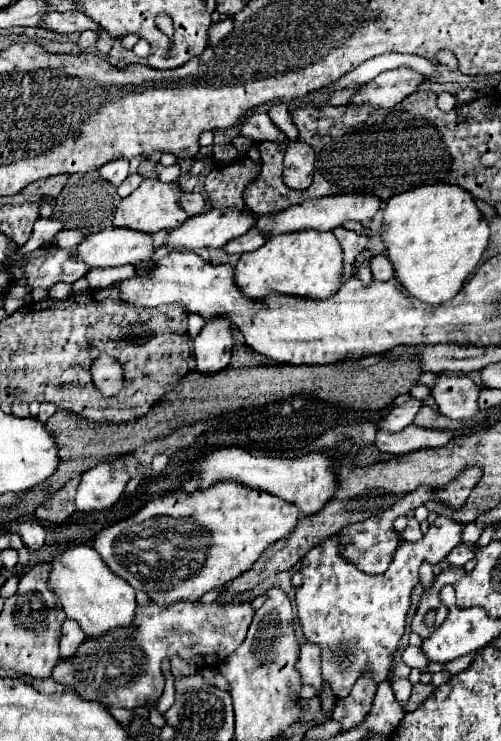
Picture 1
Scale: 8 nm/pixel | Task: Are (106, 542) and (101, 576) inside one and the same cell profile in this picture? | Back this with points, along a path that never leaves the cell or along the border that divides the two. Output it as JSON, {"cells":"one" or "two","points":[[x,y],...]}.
{"cells":"two","points":[[91,545],[91,547],[96,549],[100,558],[102,558],[102,562],[116,576],[119,576],[130,584],[132,588],[135,588],[136,591]]}

